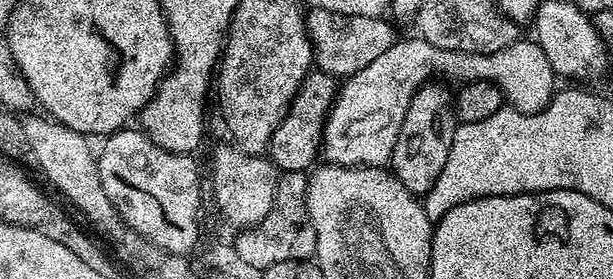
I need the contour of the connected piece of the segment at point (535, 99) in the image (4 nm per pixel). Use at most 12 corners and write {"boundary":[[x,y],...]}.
{"boundary":[[395,40],[341,82],[331,165],[386,167],[427,81],[494,81],[540,111],[556,74],[537,40],[495,53]]}

